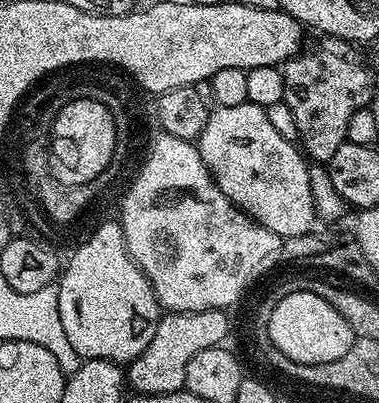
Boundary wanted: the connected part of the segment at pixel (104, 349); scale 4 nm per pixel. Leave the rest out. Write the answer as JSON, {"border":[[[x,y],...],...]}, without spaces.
{"border":[[[109,226],[96,227],[93,232],[73,253],[72,260],[69,263],[67,260],[58,279],[58,313],[62,329],[66,329],[66,341],[74,345],[81,360],[105,359],[127,365],[143,353],[146,345],[150,345],[150,337],[154,337],[154,329],[158,329],[162,318],[162,308],[150,281],[130,257],[126,245],[120,246],[120,233]]]}

